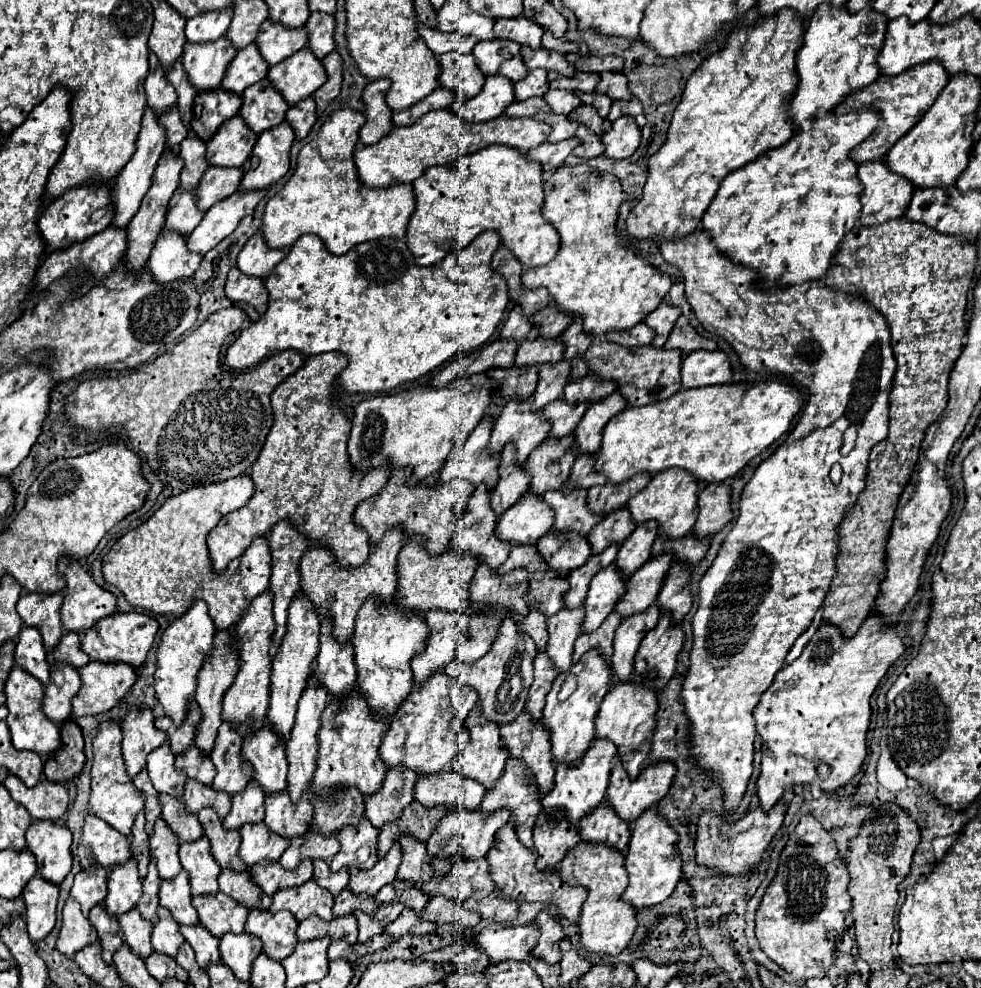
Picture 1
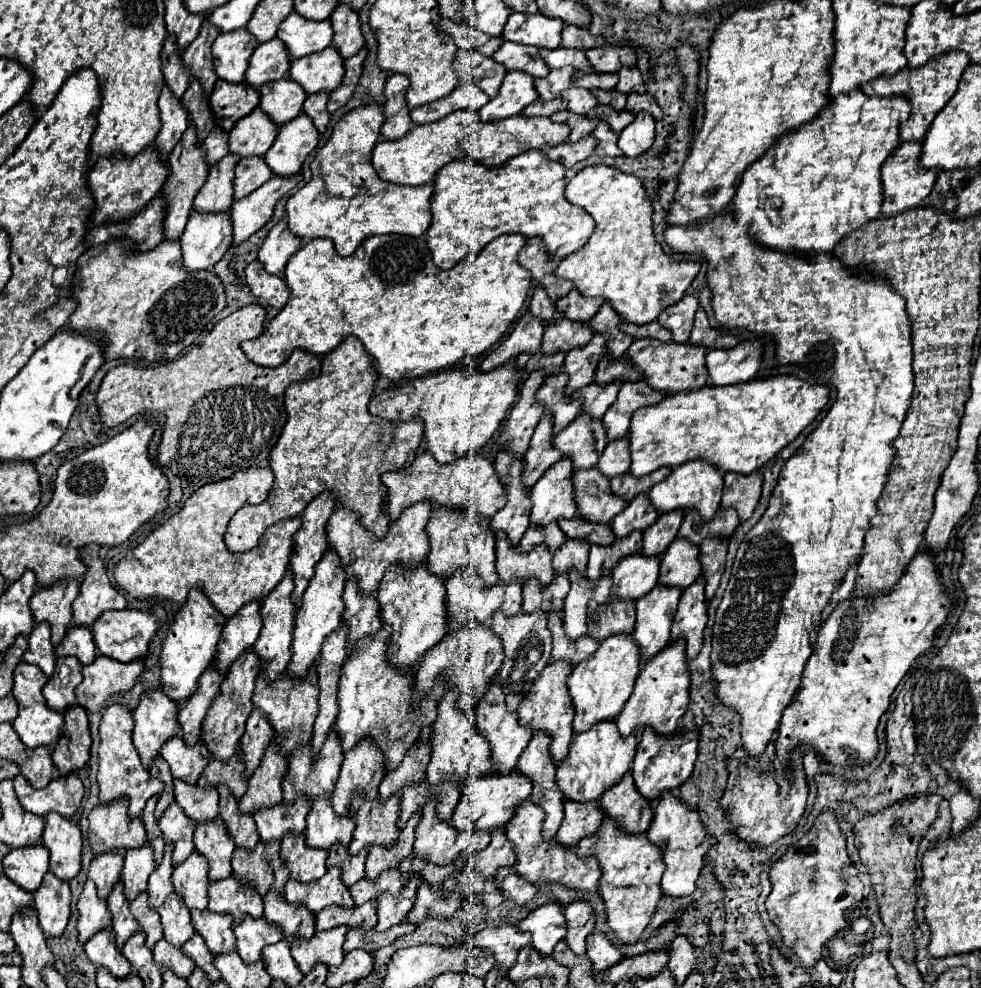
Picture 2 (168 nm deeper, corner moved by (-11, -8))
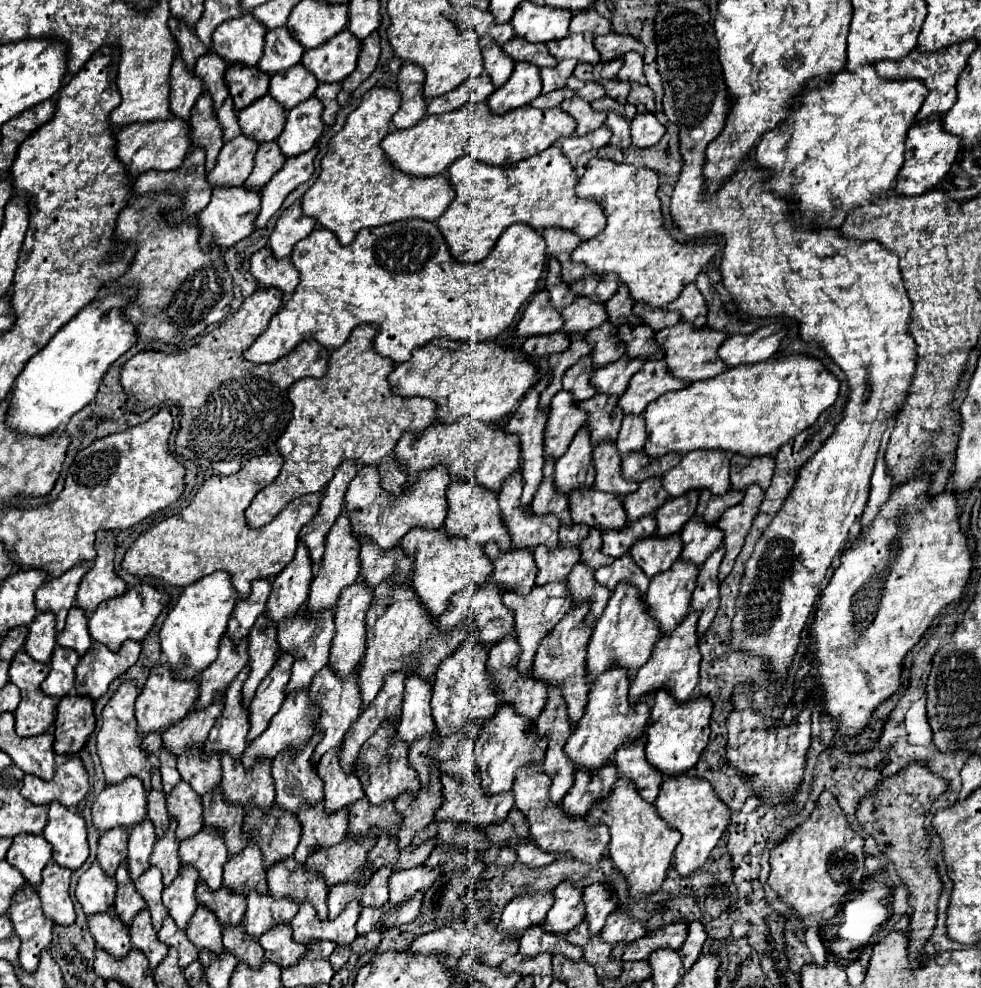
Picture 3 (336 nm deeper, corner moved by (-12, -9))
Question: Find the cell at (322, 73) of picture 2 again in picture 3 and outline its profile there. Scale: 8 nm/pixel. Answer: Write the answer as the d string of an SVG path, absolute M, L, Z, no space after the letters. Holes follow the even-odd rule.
M348 30L338 32L328 44L306 50L302 64L318 78L318 82L342 82L356 68L360 40L352 40Z

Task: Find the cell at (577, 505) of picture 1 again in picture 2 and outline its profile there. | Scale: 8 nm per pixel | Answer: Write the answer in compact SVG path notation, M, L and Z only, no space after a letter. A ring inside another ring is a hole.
M595 467L573 475L573 497L577 515L589 523L601 525L611 523L611 519L627 505L623 499L611 493L607 477L603 477Z

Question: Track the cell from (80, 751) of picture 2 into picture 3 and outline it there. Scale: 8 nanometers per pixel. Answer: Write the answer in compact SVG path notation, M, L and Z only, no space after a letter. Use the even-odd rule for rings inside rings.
M64 696L56 706L54 750L58 754L76 754L92 734L94 722L94 702L88 696Z

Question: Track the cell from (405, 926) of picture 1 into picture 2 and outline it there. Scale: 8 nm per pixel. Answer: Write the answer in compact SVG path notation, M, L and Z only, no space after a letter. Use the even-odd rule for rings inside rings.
M421 883L417 889L417 903L413 911L407 915L407 923L423 923L427 915L439 915L439 919L451 919L451 913L459 909L461 901L459 895L455 893L451 899L443 899L441 889L433 889L427 883Z

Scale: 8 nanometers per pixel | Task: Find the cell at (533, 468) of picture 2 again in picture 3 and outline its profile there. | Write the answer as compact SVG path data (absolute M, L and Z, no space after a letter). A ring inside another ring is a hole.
M560 390L550 402L550 416L546 424L546 456L558 460L580 426L584 426L588 414L578 408L576 400L572 400L570 392Z

